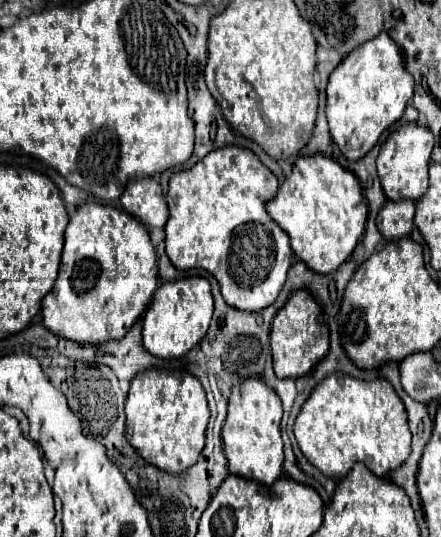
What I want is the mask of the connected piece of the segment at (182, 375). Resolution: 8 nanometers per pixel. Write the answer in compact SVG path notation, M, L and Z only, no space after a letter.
M152 368L138 372L126 398L126 436L140 456L170 474L182 474L194 466L204 448L204 432L210 418L206 392L196 376L178 370Z

